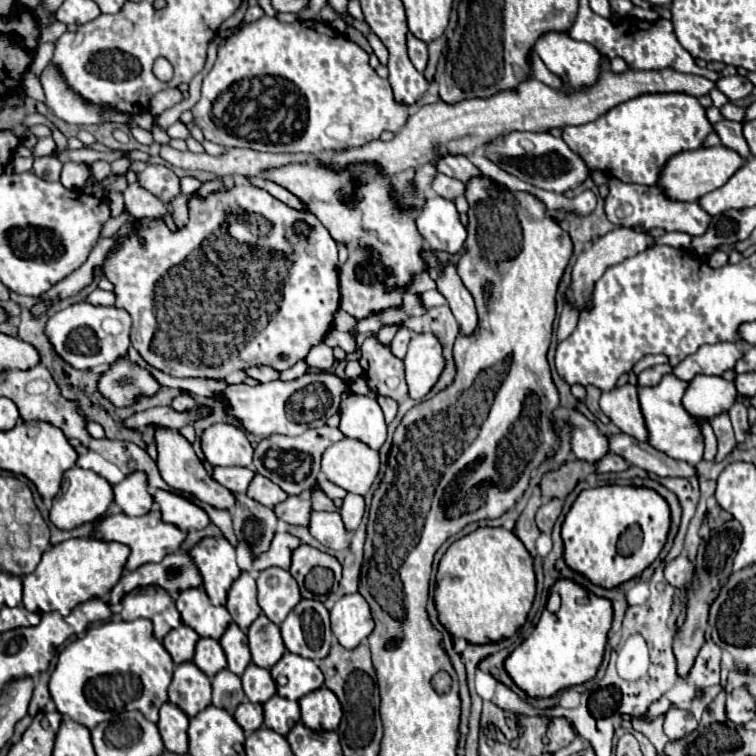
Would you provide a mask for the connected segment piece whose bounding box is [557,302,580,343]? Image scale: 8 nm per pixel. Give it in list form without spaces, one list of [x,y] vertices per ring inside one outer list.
[[[568,302],[564,304],[557,330],[558,343],[568,338],[568,336],[574,331],[578,322],[579,314],[580,313],[576,308],[572,308],[572,304],[568,304]]]

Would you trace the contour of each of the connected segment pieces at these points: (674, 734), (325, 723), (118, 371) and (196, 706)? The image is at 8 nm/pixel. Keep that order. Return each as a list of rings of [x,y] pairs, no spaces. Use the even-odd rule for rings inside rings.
[[[668,710],[664,732],[670,738],[679,739],[690,734],[698,727],[698,722],[688,710]]]
[[[318,688],[316,692],[302,696],[298,704],[300,704],[304,726],[312,730],[336,730],[338,728],[340,718],[342,718],[342,708],[332,690]]]
[[[122,356],[98,378],[98,392],[114,406],[132,406],[142,396],[156,396],[162,384],[142,366]]]
[[[192,662],[178,664],[168,688],[168,696],[172,704],[176,704],[188,718],[192,718],[210,704],[210,680]]]

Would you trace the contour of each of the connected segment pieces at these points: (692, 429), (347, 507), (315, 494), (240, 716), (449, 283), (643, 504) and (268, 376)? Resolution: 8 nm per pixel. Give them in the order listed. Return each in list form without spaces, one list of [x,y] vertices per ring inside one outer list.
[[[668,374],[660,380],[660,384],[652,388],[640,388],[638,398],[640,398],[640,410],[644,416],[644,424],[648,428],[648,444],[652,444],[652,448],[664,452],[666,456],[674,460],[684,460],[694,466],[702,460],[702,434],[700,434],[698,418],[690,416],[682,408],[680,400],[684,396],[686,386],[688,382],[682,382],[676,376]]]
[[[348,494],[340,508],[340,516],[346,532],[354,532],[360,526],[360,520],[364,516],[364,498],[358,494]]]
[[[320,488],[312,490],[312,510],[328,510],[328,512],[334,510],[332,500]]]
[[[246,700],[236,708],[236,716],[234,718],[242,726],[244,732],[254,732],[264,722],[264,710],[262,710],[260,704],[252,704],[252,702]]]
[[[454,264],[444,270],[444,274],[436,280],[436,284],[438,284],[438,290],[446,296],[448,306],[456,322],[460,324],[460,332],[464,336],[470,336],[478,326],[478,316],[476,316],[472,294],[464,288]]]
[[[598,486],[582,490],[562,524],[566,564],[588,576],[594,584],[616,588],[648,568],[666,544],[670,506],[646,486]]]
[[[254,366],[254,368],[246,368],[246,370],[244,370],[244,374],[246,374],[246,376],[250,376],[250,378],[256,378],[260,383],[268,383],[270,381],[277,380],[280,376],[280,372],[268,366]]]

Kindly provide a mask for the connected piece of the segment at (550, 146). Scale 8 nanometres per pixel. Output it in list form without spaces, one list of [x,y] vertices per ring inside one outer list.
[[[510,132],[502,138],[502,142],[492,140],[486,144],[486,158],[498,164],[504,172],[556,194],[574,190],[590,178],[590,168],[584,160],[576,156],[576,152],[572,152],[560,136],[552,136],[548,132]]]

